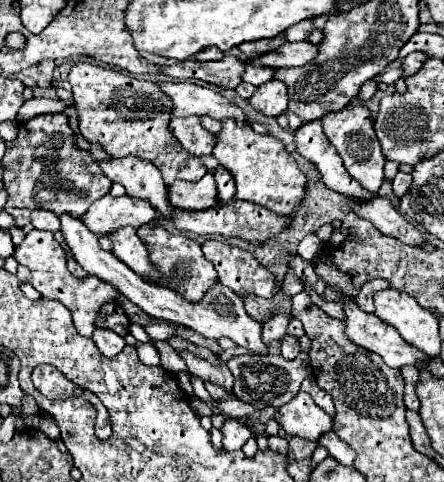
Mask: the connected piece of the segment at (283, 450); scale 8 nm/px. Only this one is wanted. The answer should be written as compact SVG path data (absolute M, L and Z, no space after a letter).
M278 435L269 436L268 437L268 448L276 453L287 455L289 451L289 444L285 438L280 437Z

